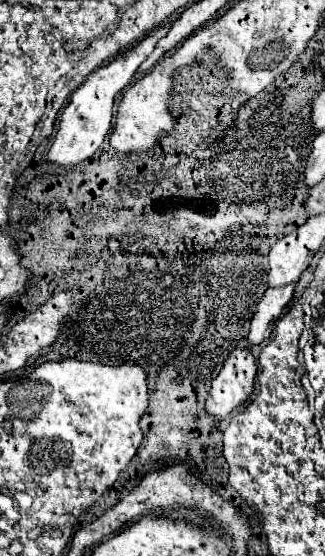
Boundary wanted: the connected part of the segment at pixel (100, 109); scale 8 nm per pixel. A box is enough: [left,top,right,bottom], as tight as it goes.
[46,26,170,166]

